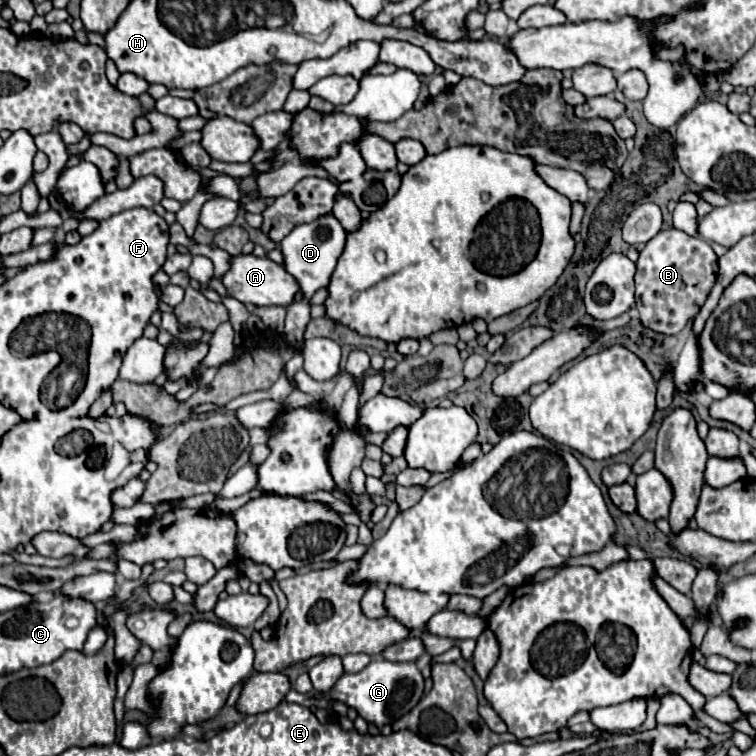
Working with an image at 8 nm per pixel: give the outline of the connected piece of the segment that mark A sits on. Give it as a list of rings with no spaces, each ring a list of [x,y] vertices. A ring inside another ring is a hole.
[[[252,253],[244,255],[234,255],[230,259],[230,269],[222,275],[220,279],[228,291],[228,297],[234,297],[244,303],[254,303],[254,305],[282,305],[288,307],[294,301],[294,293],[300,289],[296,279],[286,273],[286,269],[268,257],[256,257]]]

